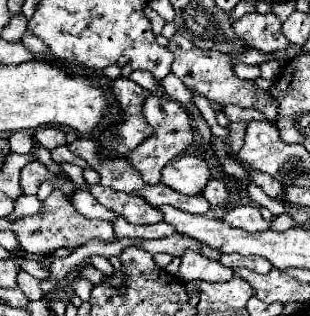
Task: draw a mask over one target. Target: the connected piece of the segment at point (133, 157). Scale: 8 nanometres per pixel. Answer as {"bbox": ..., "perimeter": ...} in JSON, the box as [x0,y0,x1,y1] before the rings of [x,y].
{"bbox":[128,96,194,184],"perimeter":[[[148,96],[146,104],[144,104],[144,114],[148,124],[154,128],[154,134],[150,138],[146,138],[136,150],[132,150],[128,154],[128,160],[132,166],[136,166],[142,174],[142,180],[146,184],[158,184],[160,182],[160,172],[162,168],[176,158],[186,146],[192,144],[194,140],[194,130],[192,130],[192,118],[188,116],[186,108],[170,98],[162,98],[162,96]]]}

